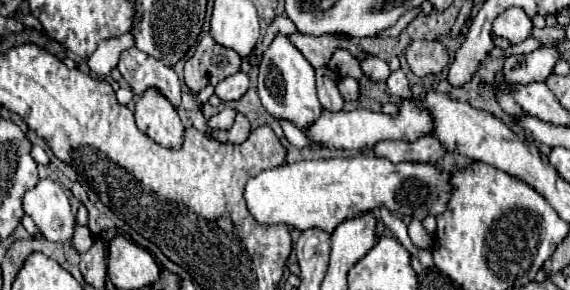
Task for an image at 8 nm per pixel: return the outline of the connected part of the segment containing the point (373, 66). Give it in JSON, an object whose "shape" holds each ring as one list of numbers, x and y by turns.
{"shape":[[374,55,362,59,362,61,360,61,360,67,362,67,364,75,366,75,368,79,376,81,376,83,378,83,378,81,386,81,388,75,390,75,388,63,382,61,382,59,378,59,378,57,374,57]]}

